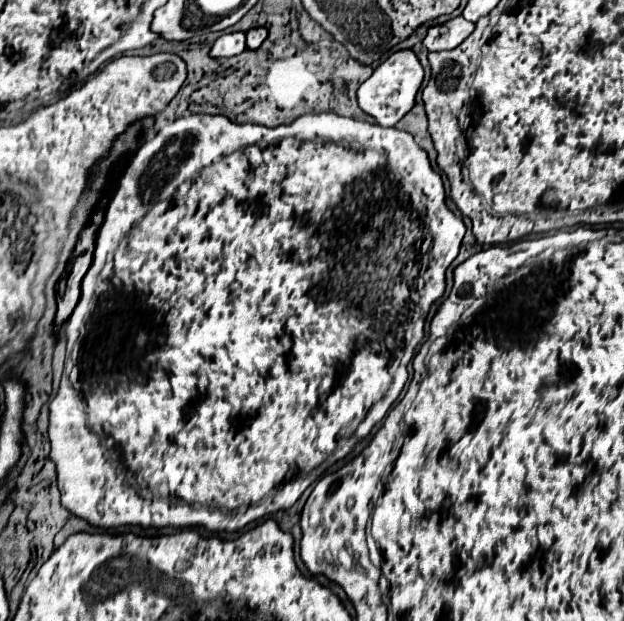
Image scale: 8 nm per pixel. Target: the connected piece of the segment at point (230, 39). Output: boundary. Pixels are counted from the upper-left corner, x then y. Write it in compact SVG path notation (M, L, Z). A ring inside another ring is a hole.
M228 33L228 35L220 35L216 39L216 43L212 45L210 49L210 57L218 59L218 57L234 57L234 55L240 55L244 51L244 45L246 43L246 37L244 33Z

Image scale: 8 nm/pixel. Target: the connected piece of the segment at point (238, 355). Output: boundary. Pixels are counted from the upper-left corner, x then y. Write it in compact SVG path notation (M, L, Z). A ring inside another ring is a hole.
M336 113L302 115L302 117L294 119L292 123L278 125L278 127L264 127L264 125L256 125L256 123L236 125L236 123L232 123L230 119L226 119L222 115L190 115L190 117L176 119L174 123L166 125L162 131L150 135L146 139L146 143L138 149L138 153L130 159L128 167L124 169L122 177L118 179L118 189L116 189L108 209L106 209L104 223L102 223L98 231L98 237L96 237L96 248L92 264L81 282L79 301L74 313L72 313L72 317L70 317L70 321L65 325L67 341L74 342L72 347L70 347L70 351L68 351L68 355L66 355L70 371L66 371L62 375L60 391L54 397L54 401L50 403L50 429L48 429L50 445L52 445L50 459L56 463L58 489L62 493L62 505L70 513L86 519L88 523L92 523L96 527L104 527L104 529L120 527L120 525L140 525L140 527L146 527L146 529L148 527L156 527L156 529L176 527L176 529L182 529L182 527L202 525L208 531L240 531L248 523L252 523L252 521L256 521L256 519L260 519L260 517L264 517L268 513L276 513L280 509L288 509L288 507L282 507L282 505L292 505L308 489L308 485L312 485L334 461L344 459L354 449L354 445L372 431L372 427L386 415L390 405L398 399L398 395L400 395L400 391L402 391L402 387L406 383L406 377L408 377L406 365L414 357L414 349L418 347L418 343L422 343L422 339L424 339L424 321L426 321L426 315L428 315L432 303L438 301L444 295L444 291L446 291L446 269L456 259L456 255L460 251L460 245L462 245L464 233L466 233L466 227L464 227L462 219L456 219L454 213L446 205L446 193L444 193L442 177L430 167L428 153L422 147L416 145L414 137L410 133L398 131L394 127L380 127L378 123L356 121L356 119L340 117ZM110 337L116 337L114 345L110 345ZM342 429L346 431L346 437L350 437L350 439L344 437L344 439L336 441L338 433Z

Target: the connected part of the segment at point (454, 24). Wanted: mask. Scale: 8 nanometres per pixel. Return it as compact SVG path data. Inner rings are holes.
M460 15L460 17L448 19L444 25L430 27L422 45L428 51L450 51L450 49L456 49L472 31L474 31L474 23L466 21Z

